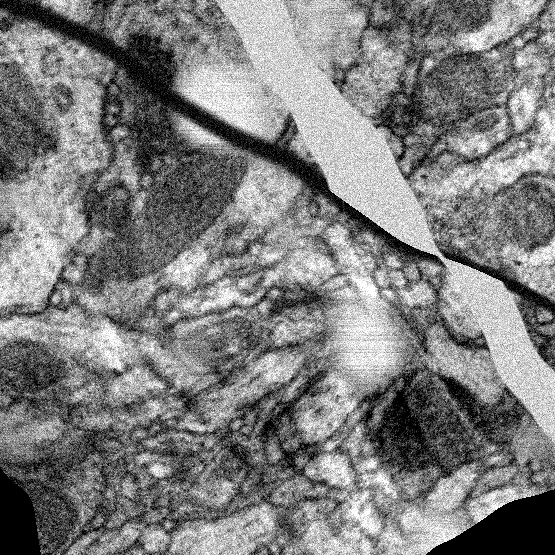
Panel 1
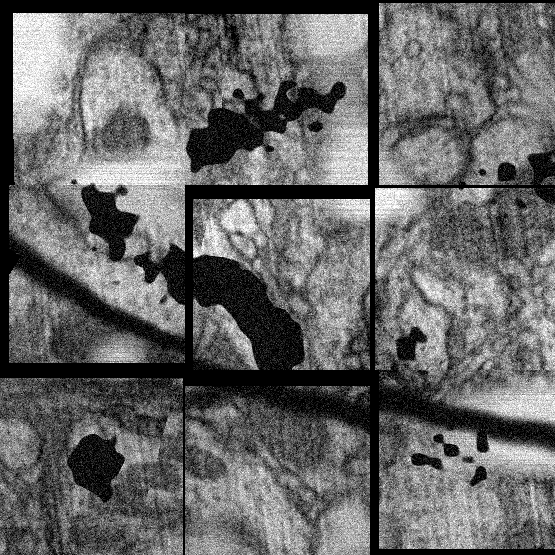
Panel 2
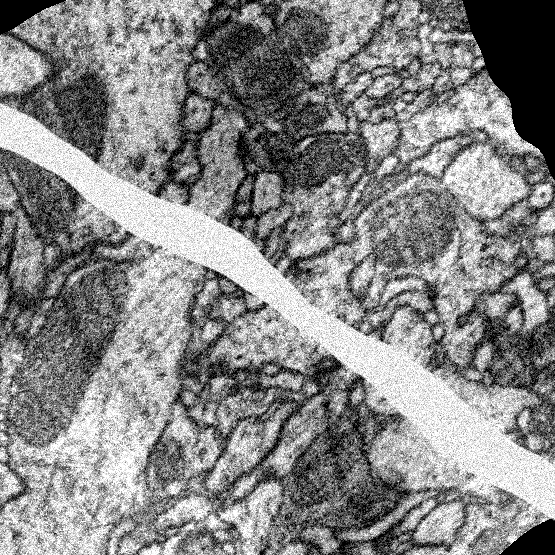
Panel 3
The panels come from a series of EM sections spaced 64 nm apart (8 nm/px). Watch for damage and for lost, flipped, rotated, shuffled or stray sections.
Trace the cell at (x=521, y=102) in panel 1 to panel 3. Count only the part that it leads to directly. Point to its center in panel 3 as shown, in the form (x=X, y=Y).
(x=378, y=138)

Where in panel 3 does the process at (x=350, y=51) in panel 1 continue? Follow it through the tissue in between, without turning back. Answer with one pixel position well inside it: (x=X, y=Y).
(x=196, y=116)

